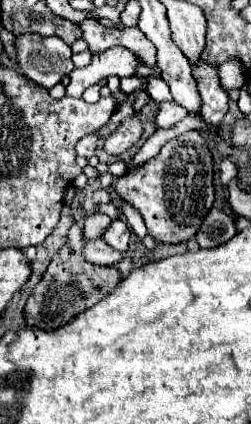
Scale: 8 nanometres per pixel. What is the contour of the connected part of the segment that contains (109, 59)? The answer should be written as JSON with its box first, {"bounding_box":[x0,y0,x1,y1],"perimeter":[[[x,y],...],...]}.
{"bounding_box":[67,46,139,98],"perimeter":[[[113,46],[101,54],[93,54],[93,60],[89,66],[75,68],[69,74],[71,82],[67,86],[67,96],[79,98],[89,86],[109,76],[119,76],[119,78],[133,76],[133,70],[137,64],[139,64],[139,58],[125,46]]]}

